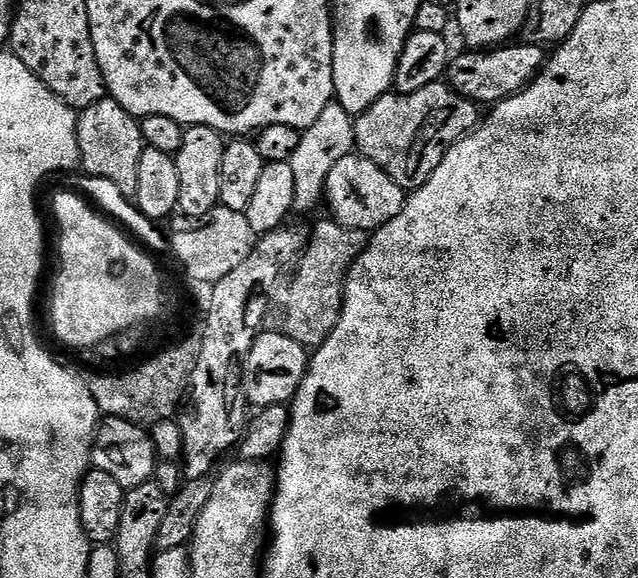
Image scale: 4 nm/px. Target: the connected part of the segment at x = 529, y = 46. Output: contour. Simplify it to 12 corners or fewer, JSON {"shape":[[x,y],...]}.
{"shape":[[534,43],[467,49],[449,86],[476,105],[524,91],[543,70]]}

